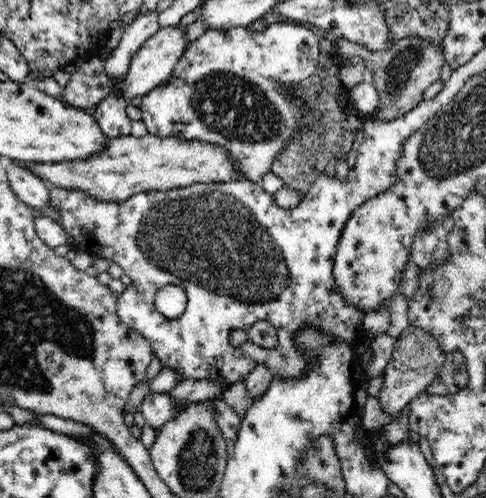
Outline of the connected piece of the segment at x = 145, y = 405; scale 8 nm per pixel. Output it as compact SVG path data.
M150 392L144 397L138 409L145 418L146 426L158 431L184 408L184 405L178 405L168 393Z

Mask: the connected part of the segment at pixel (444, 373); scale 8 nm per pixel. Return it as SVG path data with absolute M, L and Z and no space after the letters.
M452 351L445 359L441 373L425 390L430 396L457 396L468 384L469 375L464 355L460 351Z

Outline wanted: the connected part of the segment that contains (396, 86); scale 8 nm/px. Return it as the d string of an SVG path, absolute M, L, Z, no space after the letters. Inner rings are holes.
M420 36L401 38L384 52L370 52L363 44L356 44L345 38L334 37L333 46L341 62L364 60L366 70L369 72L367 79L378 91L378 108L371 116L373 120L384 122L400 118L418 106L418 103L424 100L422 99L424 90L441 79L441 68L446 63L442 47Z

